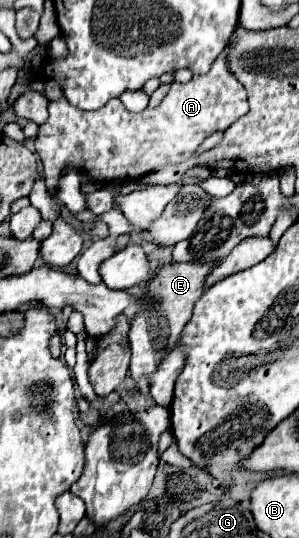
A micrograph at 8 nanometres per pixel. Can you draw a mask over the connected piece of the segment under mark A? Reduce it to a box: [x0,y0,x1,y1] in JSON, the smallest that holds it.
[36,54,248,196]

